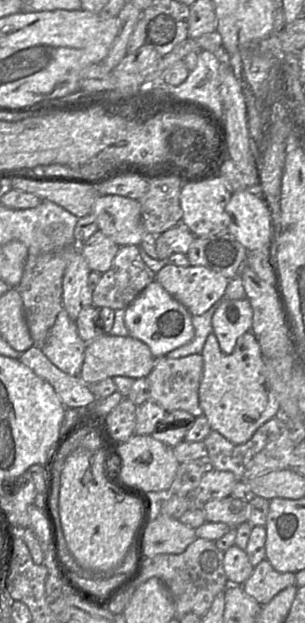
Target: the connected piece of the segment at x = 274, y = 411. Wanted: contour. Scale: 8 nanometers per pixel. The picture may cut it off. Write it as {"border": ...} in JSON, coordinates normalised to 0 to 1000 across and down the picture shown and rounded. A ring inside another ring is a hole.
{"border":[[[823,531],[810,533],[780,543],[767,562],[741,568],[721,560],[705,536],[692,535],[672,547],[659,571],[666,573],[666,599],[652,621],[652,647],[669,668],[685,676],[695,690],[757,711],[770,714],[810,711],[866,679],[905,669],[915,661],[915,648],[872,618],[869,584],[846,546]]]}

